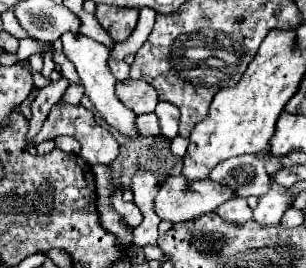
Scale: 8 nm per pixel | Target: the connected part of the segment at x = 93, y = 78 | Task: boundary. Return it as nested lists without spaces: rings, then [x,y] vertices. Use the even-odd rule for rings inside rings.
[[[66,33],[66,35],[62,35],[62,45],[64,45],[64,55],[74,63],[74,67],[76,67],[76,71],[78,71],[78,77],[80,77],[82,85],[86,87],[86,95],[90,97],[90,101],[94,103],[94,107],[98,109],[98,113],[104,117],[104,121],[106,121],[110,127],[118,129],[124,137],[130,137],[130,139],[140,137],[140,135],[136,133],[136,115],[134,115],[132,111],[128,111],[128,109],[120,103],[120,99],[116,97],[116,93],[114,93],[114,83],[116,83],[116,79],[112,77],[112,73],[110,73],[110,69],[108,69],[108,65],[106,65],[106,59],[108,59],[110,51],[108,51],[104,45],[96,43],[96,41],[90,39],[90,37],[84,37],[84,35],[80,35],[80,33]]]

